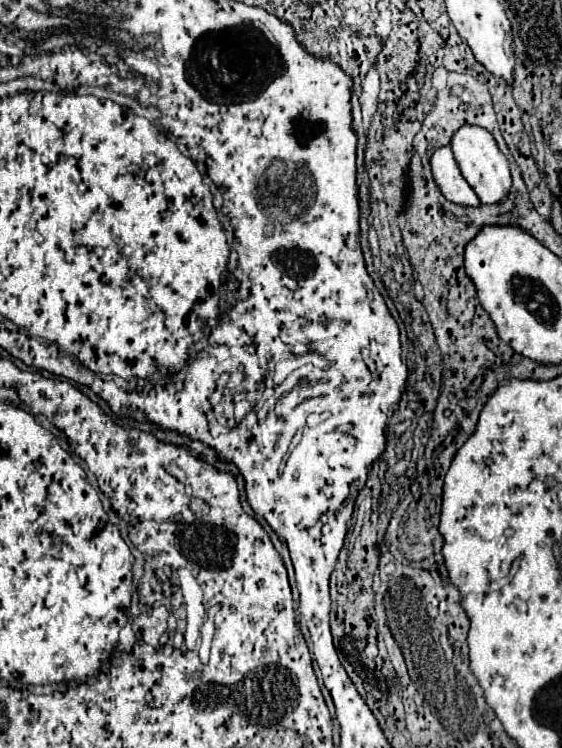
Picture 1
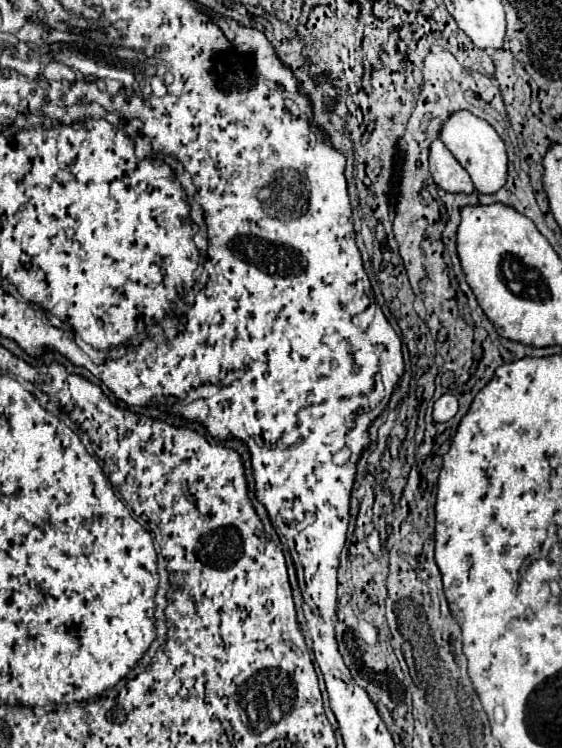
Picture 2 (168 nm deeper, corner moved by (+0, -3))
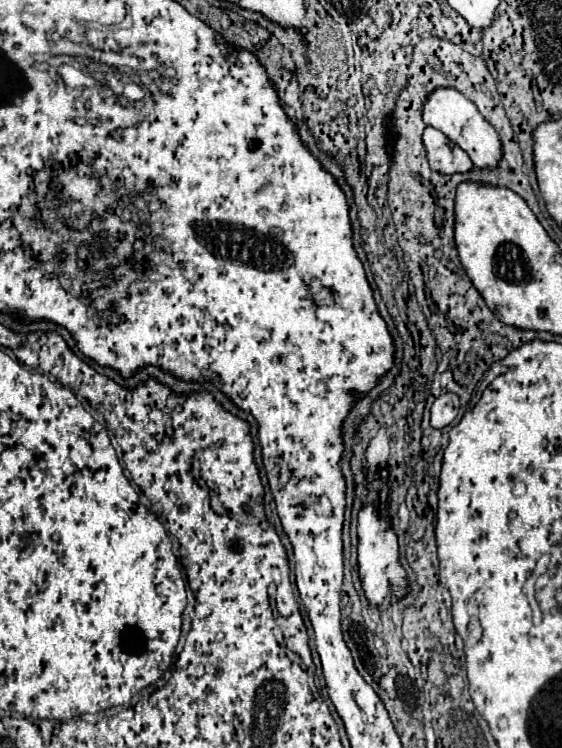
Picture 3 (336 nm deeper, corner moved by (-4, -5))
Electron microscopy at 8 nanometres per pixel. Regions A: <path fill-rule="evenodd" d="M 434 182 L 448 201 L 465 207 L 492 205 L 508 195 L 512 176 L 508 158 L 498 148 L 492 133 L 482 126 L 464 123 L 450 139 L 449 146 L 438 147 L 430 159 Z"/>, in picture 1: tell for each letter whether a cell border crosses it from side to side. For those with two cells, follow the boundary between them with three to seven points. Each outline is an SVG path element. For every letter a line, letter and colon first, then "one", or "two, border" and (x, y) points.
A: two, border (449, 146), (463, 178), (481, 203)

